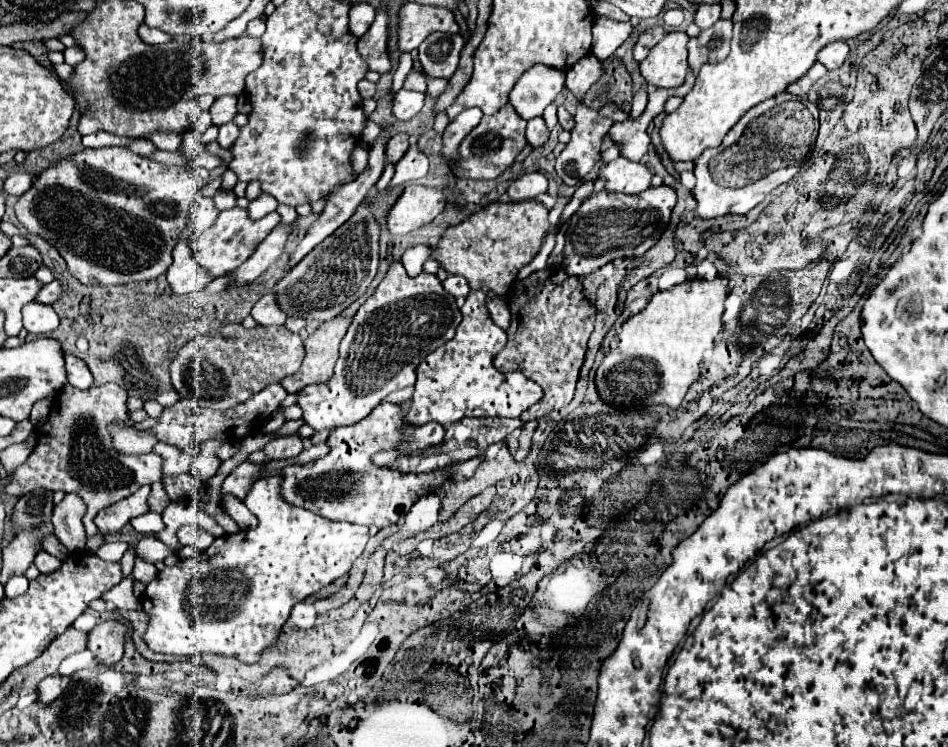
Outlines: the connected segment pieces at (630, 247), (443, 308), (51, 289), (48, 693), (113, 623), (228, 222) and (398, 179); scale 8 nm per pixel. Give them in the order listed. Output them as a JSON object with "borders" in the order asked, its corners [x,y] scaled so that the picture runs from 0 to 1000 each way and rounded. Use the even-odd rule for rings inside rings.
{"borders":[[[[708,249],[685,252],[678,260],[649,260],[649,257],[628,257],[613,278],[602,289],[598,305],[598,327],[594,335],[592,359],[602,369],[619,369],[630,364],[634,356],[649,345],[678,343],[701,311],[708,295],[708,284],[714,273],[714,257]]],[[[412,351],[396,394],[374,418],[360,455],[353,501],[345,514],[324,517],[313,525],[320,562],[332,578],[368,570],[383,562],[408,527],[438,514],[442,485],[480,450],[486,418],[480,399],[469,391],[459,367],[444,364],[434,372],[423,351]]],[[[56,375],[54,380],[47,380],[47,383],[45,383],[45,388],[41,391],[39,404],[45,404],[45,407],[56,407],[56,404],[60,404],[66,394],[69,394],[66,380],[64,380],[62,375]]],[[[52,905],[52,908],[47,908],[39,921],[41,940],[56,940],[69,924],[71,916],[73,916],[73,908],[69,908],[69,905]]],[[[113,830],[104,833],[96,846],[94,846],[94,859],[92,867],[102,876],[102,881],[117,892],[130,881],[132,873],[132,854],[134,854],[136,841],[123,830]]],[[[244,278],[244,281],[235,281],[229,292],[229,297],[216,308],[210,319],[201,321],[201,337],[208,345],[210,356],[216,359],[225,372],[231,372],[235,367],[246,364],[248,359],[252,359],[273,329],[273,324],[277,324],[277,319],[282,319],[282,313],[296,297],[296,289],[292,284],[282,286],[280,292],[273,295],[265,295],[263,284],[258,278]]],[[[436,193],[429,201],[429,206],[423,212],[423,217],[419,217],[417,236],[415,236],[410,249],[419,249],[419,246],[429,246],[429,244],[442,241],[442,238],[450,236],[450,228],[453,228],[450,209]]]]}

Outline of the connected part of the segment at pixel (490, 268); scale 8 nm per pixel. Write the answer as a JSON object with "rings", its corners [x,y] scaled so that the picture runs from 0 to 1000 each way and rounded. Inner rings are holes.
{"rings":[[[554,268],[554,270],[520,270],[512,278],[507,278],[505,284],[501,284],[499,289],[495,289],[493,295],[488,295],[482,303],[476,303],[472,308],[472,313],[465,319],[463,329],[457,335],[457,345],[474,364],[474,367],[484,367],[488,372],[493,372],[497,388],[509,388],[509,383],[514,388],[524,391],[526,396],[531,396],[537,383],[541,380],[545,364],[558,353],[564,340],[571,335],[571,327],[579,311],[581,300],[579,300],[579,281],[569,270],[569,268]]]}

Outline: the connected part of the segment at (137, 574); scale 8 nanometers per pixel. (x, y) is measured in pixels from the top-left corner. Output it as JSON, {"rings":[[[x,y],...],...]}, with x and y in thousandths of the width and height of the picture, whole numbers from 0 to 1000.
{"rings":[[[145,744],[142,747],[142,760],[140,760],[140,776],[145,779],[159,779],[166,771],[166,760],[161,752],[155,752],[153,747]]]}

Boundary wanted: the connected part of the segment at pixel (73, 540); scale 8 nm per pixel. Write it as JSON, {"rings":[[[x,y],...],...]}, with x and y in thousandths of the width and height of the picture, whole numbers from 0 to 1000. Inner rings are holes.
{"rings":[[[71,661],[56,683],[56,704],[58,718],[73,739],[88,739],[90,736],[90,704],[88,691],[92,685],[90,672],[83,661]]]}

